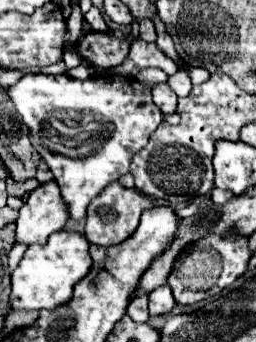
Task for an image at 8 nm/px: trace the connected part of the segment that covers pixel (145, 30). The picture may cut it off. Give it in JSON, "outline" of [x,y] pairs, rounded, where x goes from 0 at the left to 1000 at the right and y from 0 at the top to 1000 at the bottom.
{"outline":[[[586,56],[547,61],[547,114],[594,126],[609,114],[609,91],[602,91],[602,67]]]}

